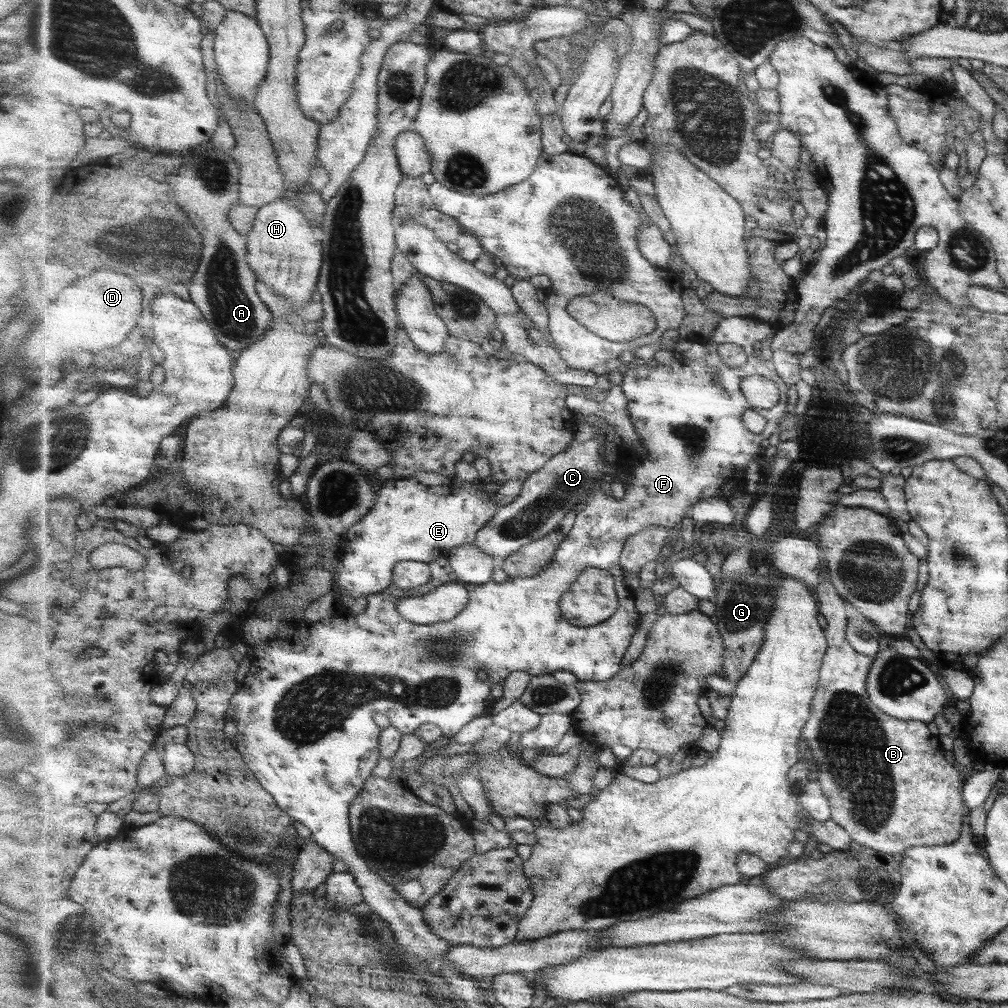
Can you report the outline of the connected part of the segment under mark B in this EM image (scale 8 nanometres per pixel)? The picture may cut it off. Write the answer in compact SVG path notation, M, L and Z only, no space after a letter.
M819 545L819 554L821 554L822 562L821 583L814 590L814 595L820 602L820 614L825 625L829 648L824 659L824 665L820 670L820 684L816 686L816 695L812 700L812 713L807 724L804 726L805 730L803 730L802 741L810 748L813 760L817 766L819 784L825 790L825 797L830 801L832 810L830 819L848 832L852 842L857 842L865 848L877 850L877 852L882 852L883 854L903 855L914 846L937 846L938 844L952 843L953 840L956 840L957 834L959 834L957 830L963 825L961 824L963 804L961 804L961 794L959 794L963 783L961 783L959 773L953 765L945 760L945 756L941 752L941 744L937 740L938 735L934 736L931 734L931 730L929 730L926 722L916 720L906 721L905 719L895 718L872 703L870 694L868 693L868 678L874 658L860 654L848 641L846 634L848 633L849 616L845 614L844 598L839 595L837 588L833 585L831 575L829 575L827 559L825 559L825 551L823 551L821 545Z

